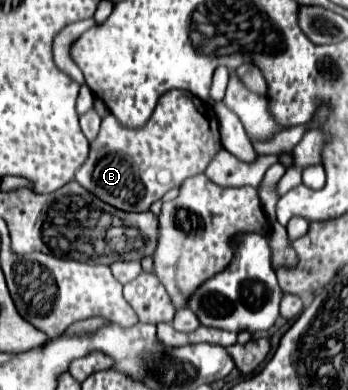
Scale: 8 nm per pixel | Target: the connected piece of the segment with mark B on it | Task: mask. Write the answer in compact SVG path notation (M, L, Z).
M167 91L141 129L127 129L113 115L101 121L101 131L91 143L91 153L75 179L101 201L121 211L147 211L169 189L179 187L187 177L205 171L213 153L223 149L213 107L189 91Z

